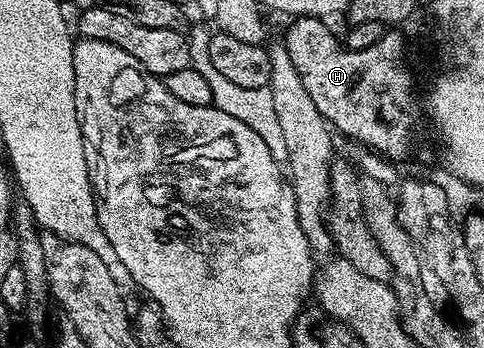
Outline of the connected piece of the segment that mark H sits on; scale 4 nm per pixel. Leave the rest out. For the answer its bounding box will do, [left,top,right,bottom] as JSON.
[281,16,406,161]

